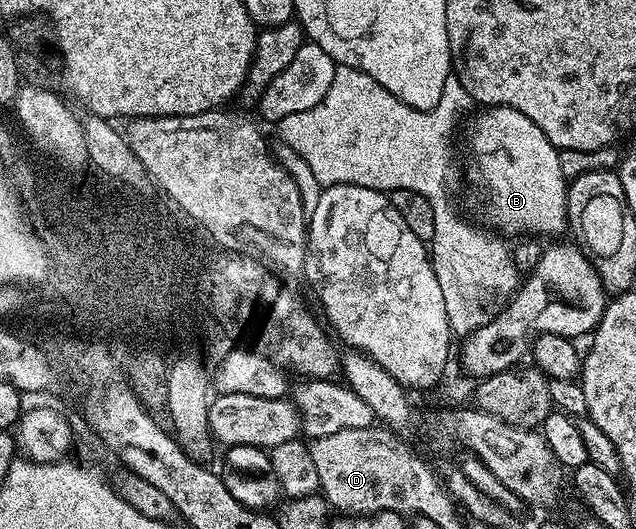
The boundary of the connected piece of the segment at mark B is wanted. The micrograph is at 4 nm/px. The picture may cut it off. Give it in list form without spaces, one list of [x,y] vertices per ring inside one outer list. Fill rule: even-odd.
[[[491,106],[477,112],[466,134],[466,146],[470,149],[470,174],[486,193],[489,225],[499,226],[494,228],[506,236],[545,236],[565,231],[568,179],[560,168],[558,147],[516,108]]]

